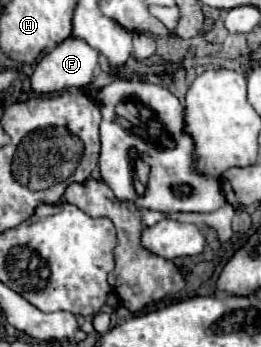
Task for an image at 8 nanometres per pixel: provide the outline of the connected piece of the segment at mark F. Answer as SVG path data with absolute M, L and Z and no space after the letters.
M67 38L47 52L31 74L31 88L39 94L63 92L73 86L85 86L93 80L99 52L81 38Z

